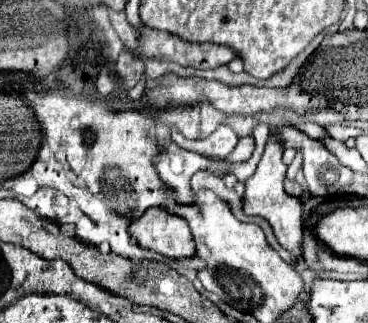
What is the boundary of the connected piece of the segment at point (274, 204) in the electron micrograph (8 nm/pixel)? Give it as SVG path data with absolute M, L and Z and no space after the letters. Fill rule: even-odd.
M270 136L264 156L256 168L256 174L246 182L246 192L244 192L244 212L248 216L260 216L264 220L270 222L278 242L292 250L294 254L300 254L302 250L302 228L304 228L304 220L302 220L302 206L300 200L296 196L286 194L284 190L284 178L286 178L286 166L282 162L282 146L280 142Z

